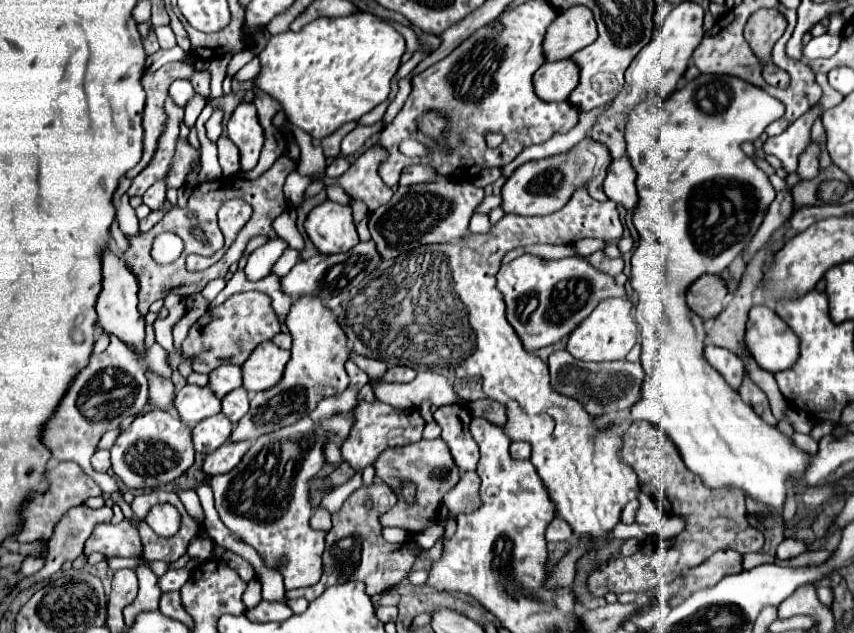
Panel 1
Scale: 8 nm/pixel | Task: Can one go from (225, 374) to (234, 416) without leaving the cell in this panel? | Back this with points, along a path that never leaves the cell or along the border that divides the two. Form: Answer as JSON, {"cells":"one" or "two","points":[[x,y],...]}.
{"cells":"two","points":[[221,400],[226,395],[228,395],[230,391],[234,391],[234,389],[239,389],[243,386]]}

